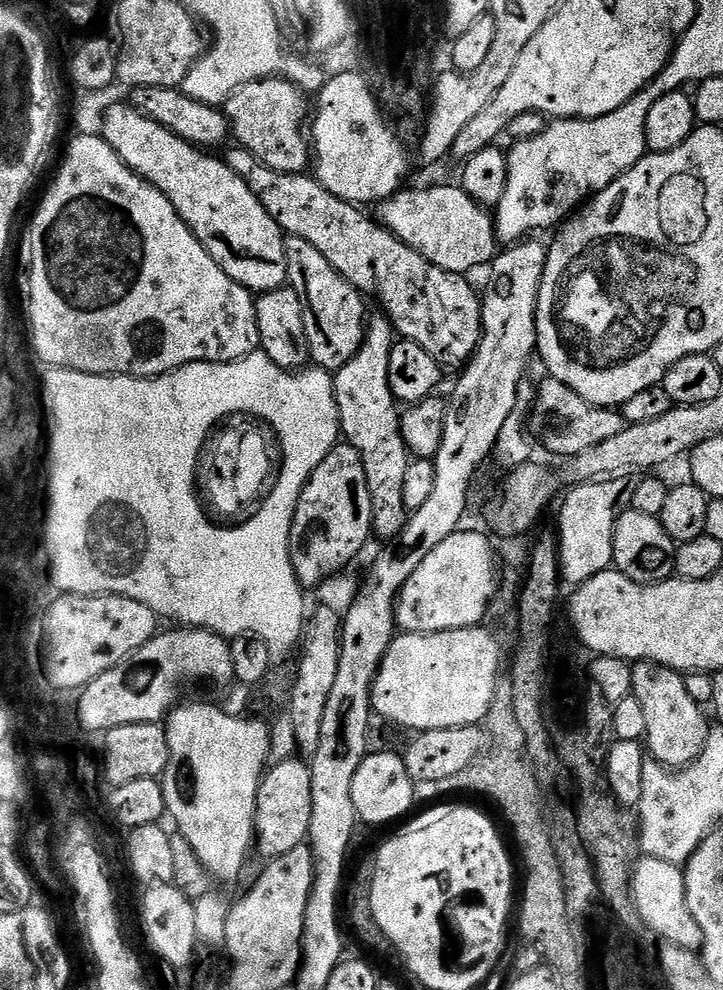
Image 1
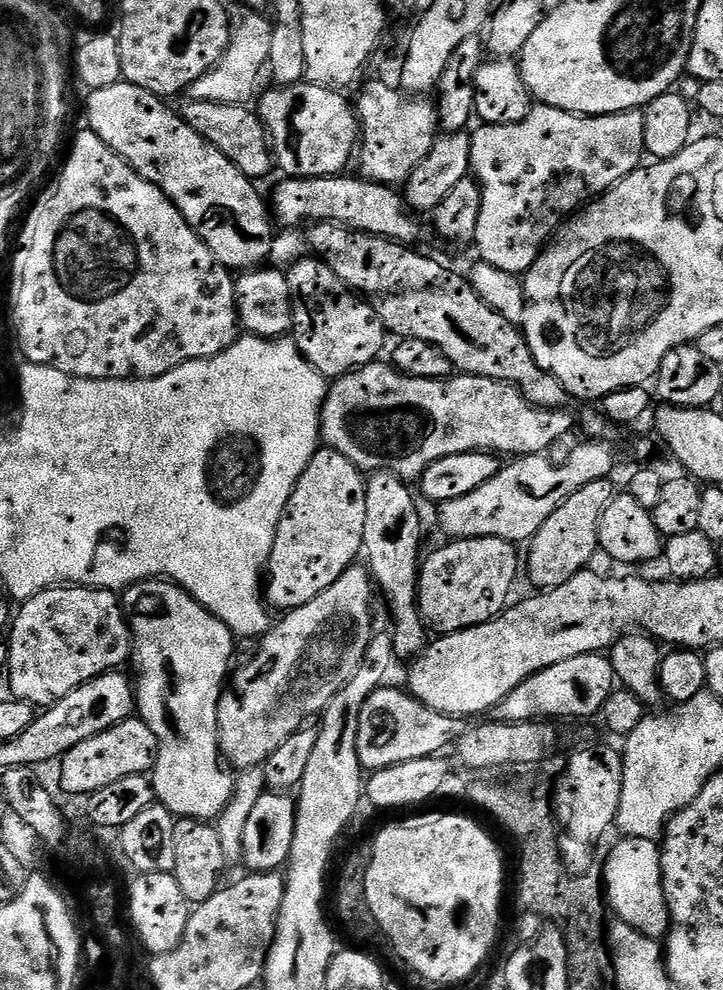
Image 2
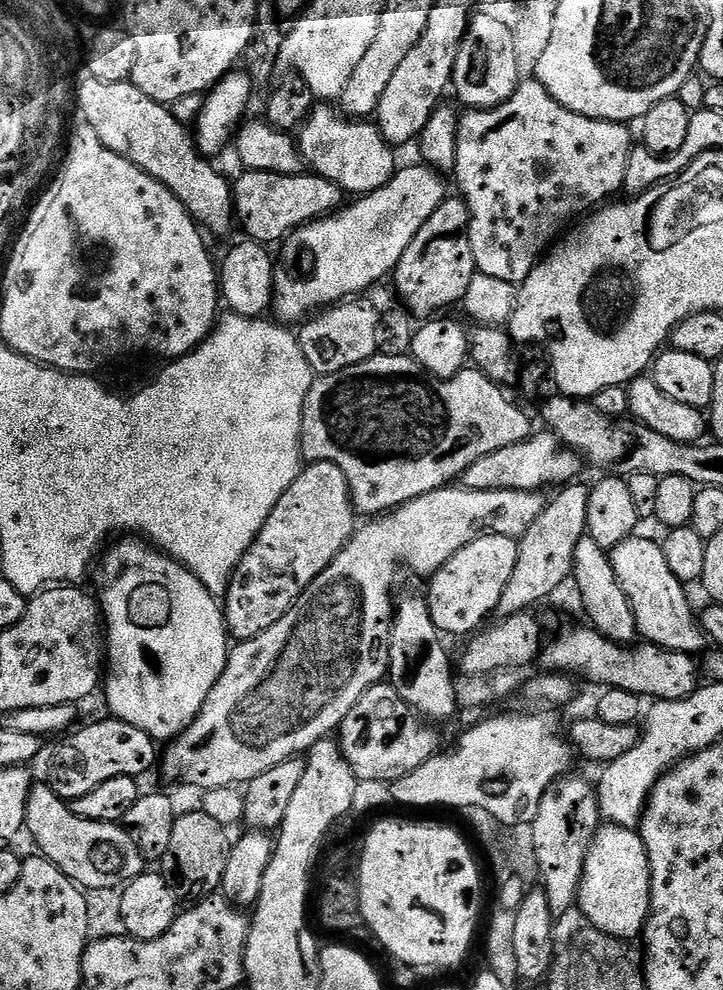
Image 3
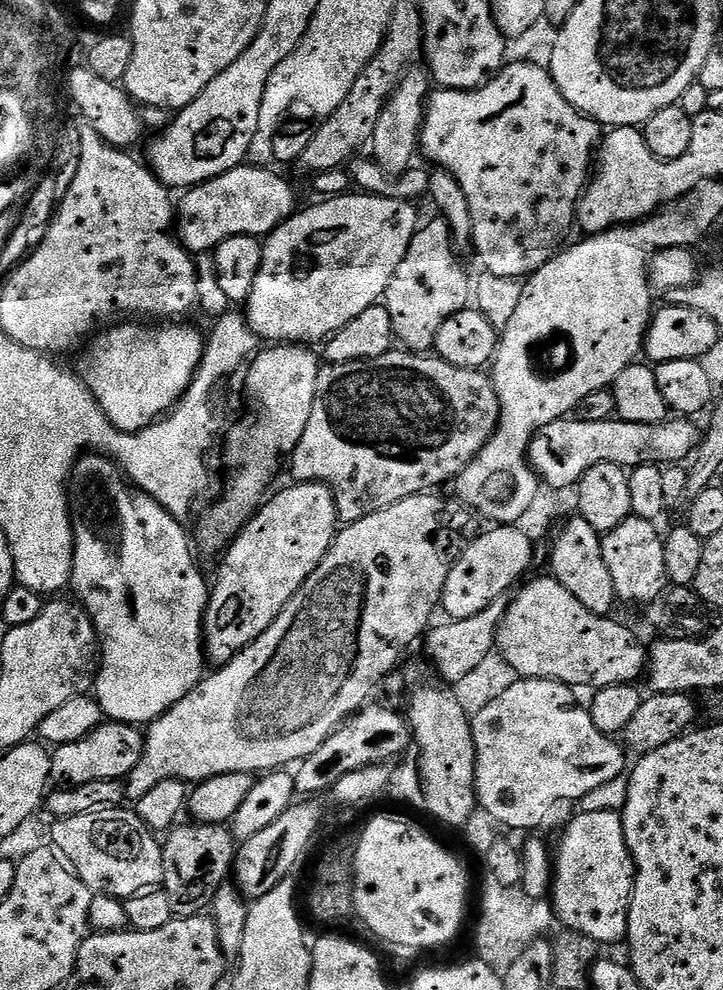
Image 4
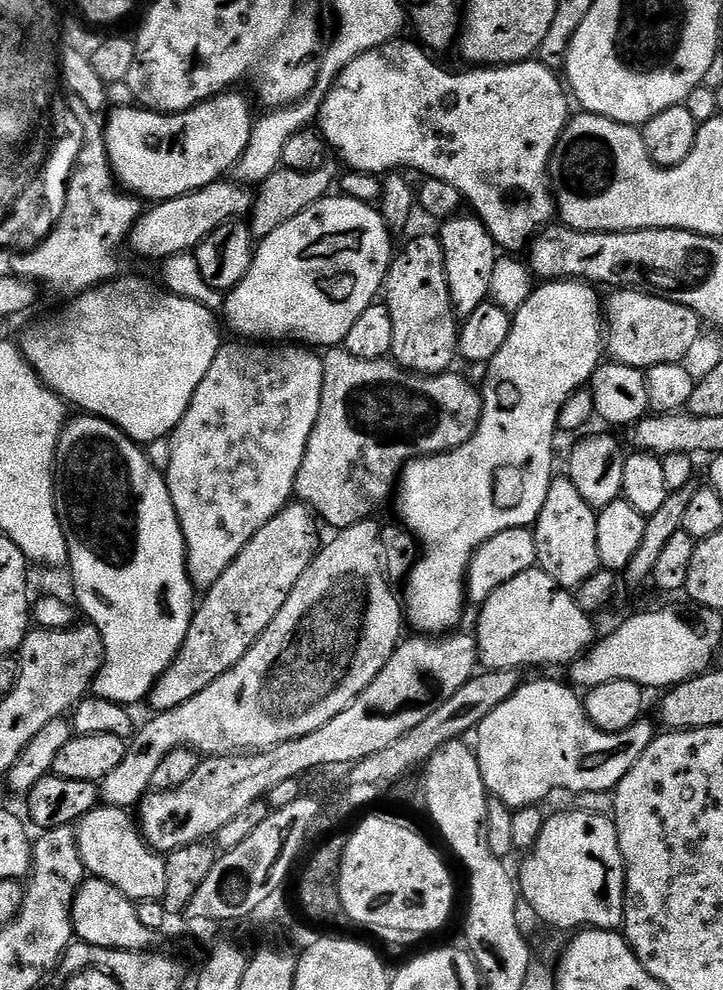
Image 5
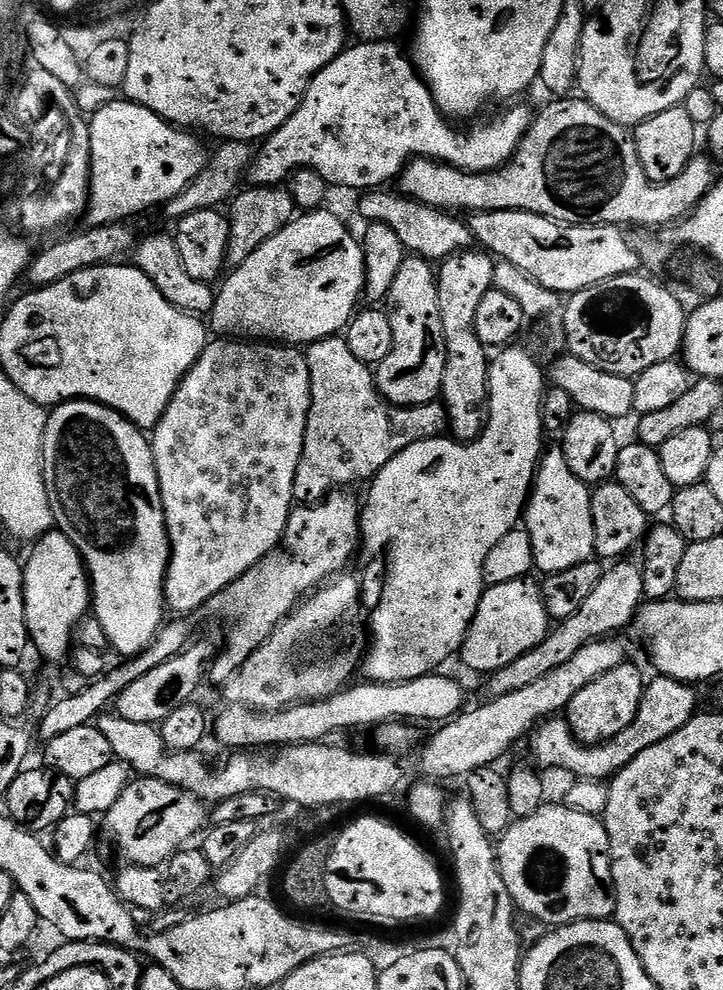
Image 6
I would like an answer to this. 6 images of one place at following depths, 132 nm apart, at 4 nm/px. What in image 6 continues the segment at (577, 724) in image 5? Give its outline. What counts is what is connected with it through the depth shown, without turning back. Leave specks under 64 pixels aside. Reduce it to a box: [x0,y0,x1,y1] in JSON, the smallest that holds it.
[530,675,697,781]

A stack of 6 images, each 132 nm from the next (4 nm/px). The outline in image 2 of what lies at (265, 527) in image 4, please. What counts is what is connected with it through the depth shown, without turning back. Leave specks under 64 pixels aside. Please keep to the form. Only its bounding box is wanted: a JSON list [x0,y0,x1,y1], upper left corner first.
[266,446,366,614]

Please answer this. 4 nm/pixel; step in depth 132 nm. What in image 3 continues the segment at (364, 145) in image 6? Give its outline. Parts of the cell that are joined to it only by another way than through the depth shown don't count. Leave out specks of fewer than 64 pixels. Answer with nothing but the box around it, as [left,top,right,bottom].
[454,78,634,286]

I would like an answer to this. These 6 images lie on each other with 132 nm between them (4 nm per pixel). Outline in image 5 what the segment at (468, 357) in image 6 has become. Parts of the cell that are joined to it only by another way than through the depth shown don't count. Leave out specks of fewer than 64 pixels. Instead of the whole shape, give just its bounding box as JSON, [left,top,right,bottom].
[438,214,498,316]

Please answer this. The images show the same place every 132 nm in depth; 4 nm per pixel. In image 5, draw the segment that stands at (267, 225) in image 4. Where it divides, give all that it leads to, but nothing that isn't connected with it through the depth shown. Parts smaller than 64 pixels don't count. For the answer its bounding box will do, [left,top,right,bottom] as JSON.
[126,182,253,262]

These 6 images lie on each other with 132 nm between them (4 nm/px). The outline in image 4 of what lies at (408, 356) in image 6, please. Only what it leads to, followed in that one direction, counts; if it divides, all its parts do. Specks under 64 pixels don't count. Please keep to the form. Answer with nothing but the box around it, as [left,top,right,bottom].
[382,218,474,354]

